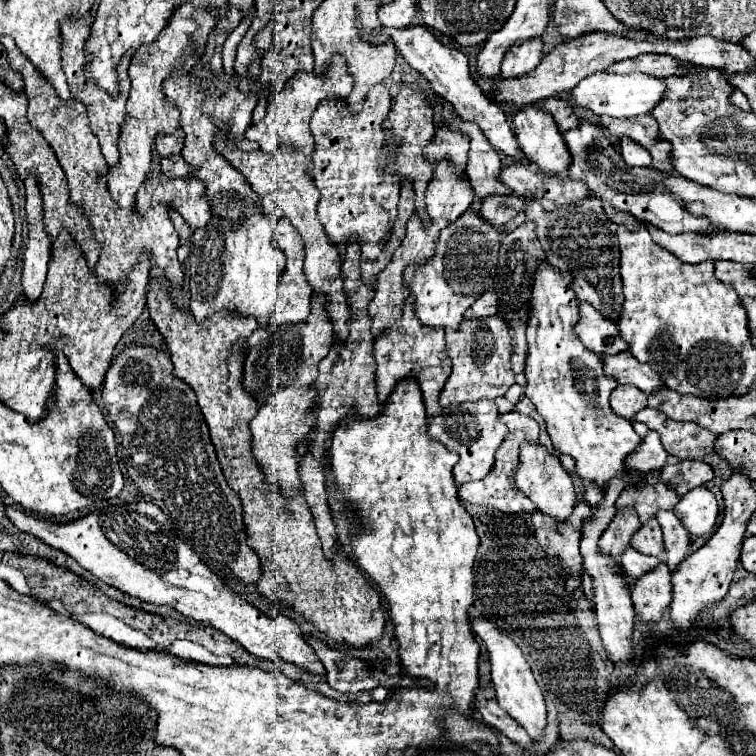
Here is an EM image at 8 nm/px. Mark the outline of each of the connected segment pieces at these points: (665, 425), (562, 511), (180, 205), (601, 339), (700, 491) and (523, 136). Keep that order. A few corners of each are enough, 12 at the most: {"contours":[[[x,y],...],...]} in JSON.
{"contours":[[[655,408],[633,418],[659,432],[667,454],[701,460],[713,454],[713,432],[667,418]],[[521,446],[515,484],[541,514],[569,520],[577,502],[559,454]],[[153,174],[137,204],[167,204],[191,230],[211,220],[197,178]],[[579,302],[579,340],[595,354],[627,350],[613,320]],[[693,488],[673,508],[691,536],[715,528],[719,506],[709,488]],[[537,106],[515,114],[525,160],[545,176],[571,164],[557,124]]]}

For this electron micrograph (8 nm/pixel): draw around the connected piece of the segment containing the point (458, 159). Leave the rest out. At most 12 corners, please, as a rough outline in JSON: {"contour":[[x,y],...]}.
{"contour":[[439,128],[425,148],[431,164],[449,160],[465,172],[469,136]]}

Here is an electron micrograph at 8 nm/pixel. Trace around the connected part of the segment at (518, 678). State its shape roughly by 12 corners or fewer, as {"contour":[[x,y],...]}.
{"contour":[[471,618],[489,650],[499,706],[535,742],[547,708],[523,652],[489,620]]}

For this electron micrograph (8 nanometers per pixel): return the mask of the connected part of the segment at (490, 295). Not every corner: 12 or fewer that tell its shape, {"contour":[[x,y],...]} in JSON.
{"contour":[[489,289],[469,308],[467,318],[497,314],[497,295]]}

